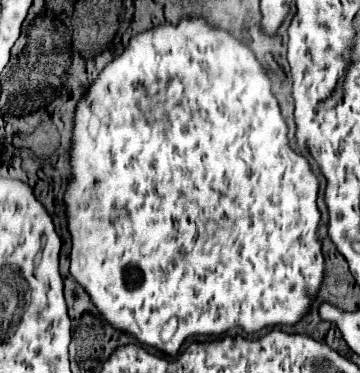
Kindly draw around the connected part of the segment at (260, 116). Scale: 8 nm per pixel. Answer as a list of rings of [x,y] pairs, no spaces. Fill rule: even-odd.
[[[186,18],[180,20],[178,26],[158,26],[130,40],[126,50],[100,72],[88,94],[84,94],[80,104],[76,106],[76,124],[70,152],[72,180],[66,190],[68,230],[72,234],[70,272],[92,298],[92,304],[96,304],[100,316],[106,322],[122,332],[136,336],[140,344],[148,344],[170,356],[176,356],[180,344],[184,344],[184,340],[190,336],[220,336],[236,326],[244,328],[246,332],[258,332],[264,326],[294,324],[308,312],[310,300],[318,292],[324,276],[324,256],[320,250],[320,240],[316,236],[320,224],[320,212],[316,206],[318,180],[314,178],[306,158],[288,146],[286,132],[288,126],[272,94],[268,70],[254,58],[252,50],[246,44],[242,44],[228,32],[208,26],[202,18]],[[172,316],[178,318],[178,328],[174,332],[174,338],[164,344],[160,340],[160,332]]]

